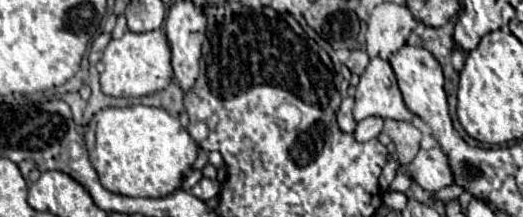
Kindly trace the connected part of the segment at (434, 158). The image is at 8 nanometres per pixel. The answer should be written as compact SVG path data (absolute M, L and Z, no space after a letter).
M441 148L419 150L415 160L405 166L405 172L411 174L421 188L431 192L455 184L455 174L451 172L447 154Z

